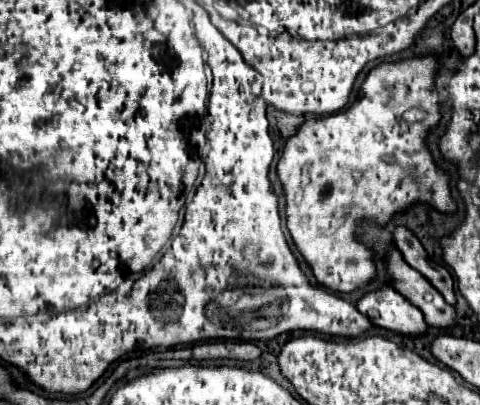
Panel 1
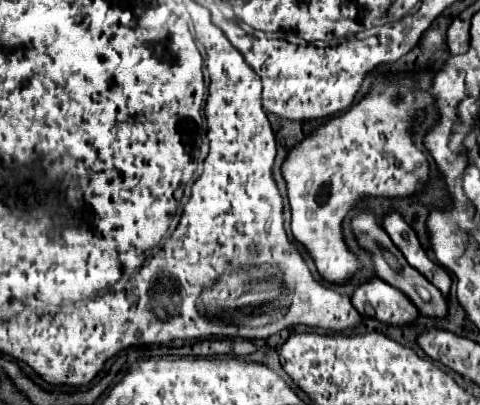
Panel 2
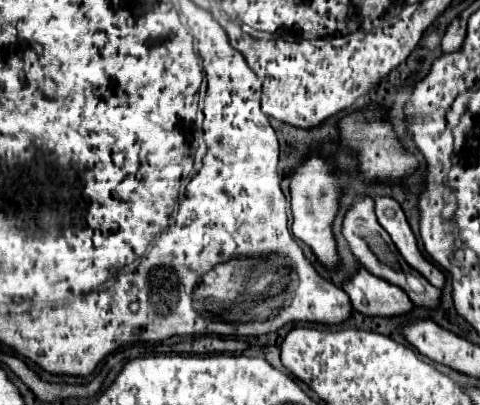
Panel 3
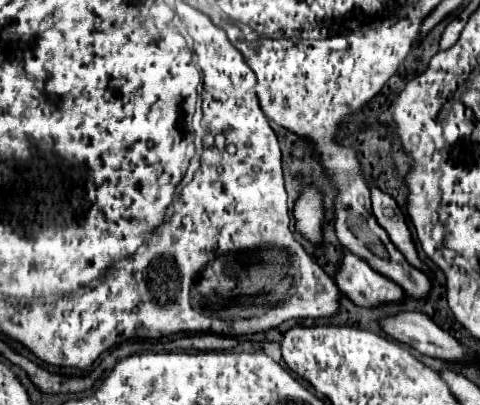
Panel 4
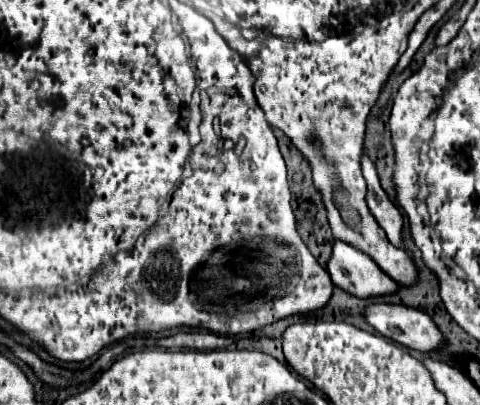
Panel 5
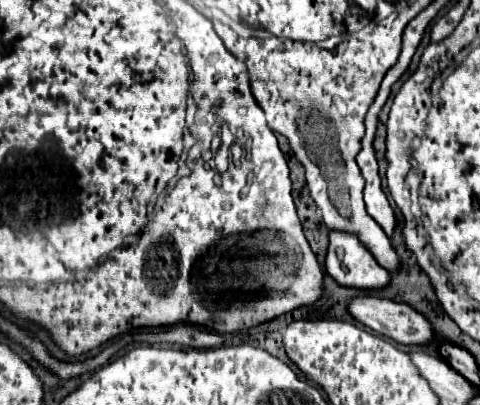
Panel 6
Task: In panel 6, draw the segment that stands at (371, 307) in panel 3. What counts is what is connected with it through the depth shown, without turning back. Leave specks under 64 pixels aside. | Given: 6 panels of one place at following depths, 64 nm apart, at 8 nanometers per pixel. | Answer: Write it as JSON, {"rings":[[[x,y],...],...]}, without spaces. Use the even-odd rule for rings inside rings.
{"rings":[[[328,230],[328,238],[330,238],[330,244],[328,244],[324,268],[338,284],[352,286],[352,288],[382,288],[388,284],[390,280],[388,270],[376,262],[372,252],[366,250],[366,246],[360,242],[356,234],[344,232],[344,230]]]}

